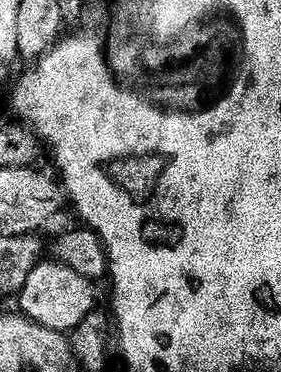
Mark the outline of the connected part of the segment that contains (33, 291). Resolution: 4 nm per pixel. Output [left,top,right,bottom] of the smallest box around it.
[19,262,95,334]

